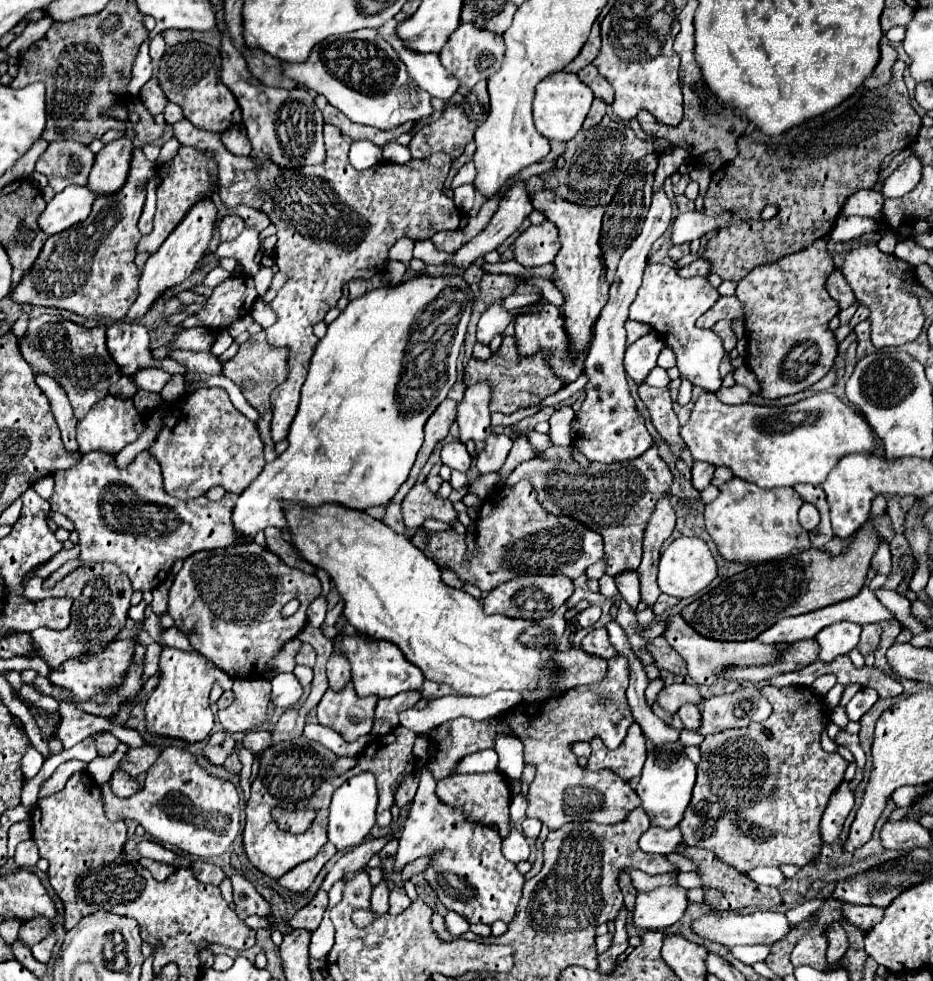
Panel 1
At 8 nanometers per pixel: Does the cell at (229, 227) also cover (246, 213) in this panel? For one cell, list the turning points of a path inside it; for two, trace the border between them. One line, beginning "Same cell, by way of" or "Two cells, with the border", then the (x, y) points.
Two cells, with the border (219, 221), (221, 221), (221, 219), (223, 219), (225, 215), (239, 215), (245, 221), (246, 226)

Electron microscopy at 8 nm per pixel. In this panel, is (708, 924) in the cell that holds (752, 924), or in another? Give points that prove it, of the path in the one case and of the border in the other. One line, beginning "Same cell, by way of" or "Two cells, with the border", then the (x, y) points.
Same cell, by way of (730, 926)

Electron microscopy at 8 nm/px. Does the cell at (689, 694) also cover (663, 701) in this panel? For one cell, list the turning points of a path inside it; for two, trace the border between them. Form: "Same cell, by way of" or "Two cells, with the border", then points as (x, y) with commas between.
Same cell, by way of (676, 697)

